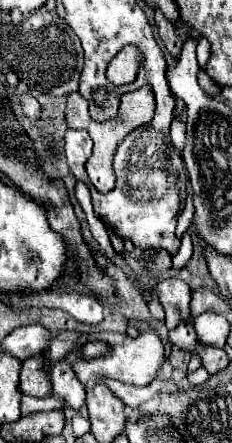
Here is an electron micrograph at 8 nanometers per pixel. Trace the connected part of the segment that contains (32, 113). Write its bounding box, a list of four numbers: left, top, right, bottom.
[22,95,40,121]

